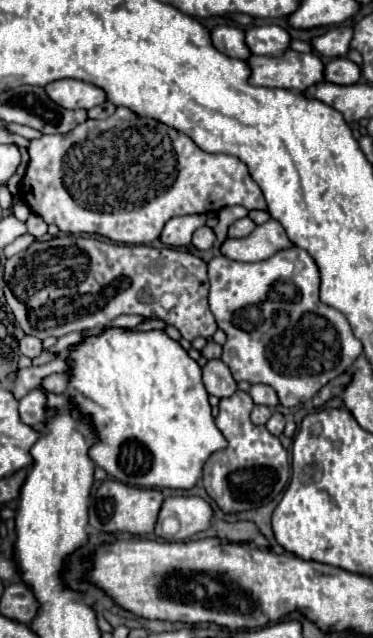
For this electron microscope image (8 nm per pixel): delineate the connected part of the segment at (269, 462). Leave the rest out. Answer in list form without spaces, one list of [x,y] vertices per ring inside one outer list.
[[[238,390],[230,398],[220,400],[220,414],[216,418],[216,426],[228,440],[228,446],[212,458],[218,458],[228,468],[228,492],[214,500],[226,514],[254,510],[272,502],[286,488],[290,476],[288,452],[284,450],[280,440],[266,430],[266,426],[254,426],[250,422],[252,406],[254,402],[250,394],[242,390]]]

